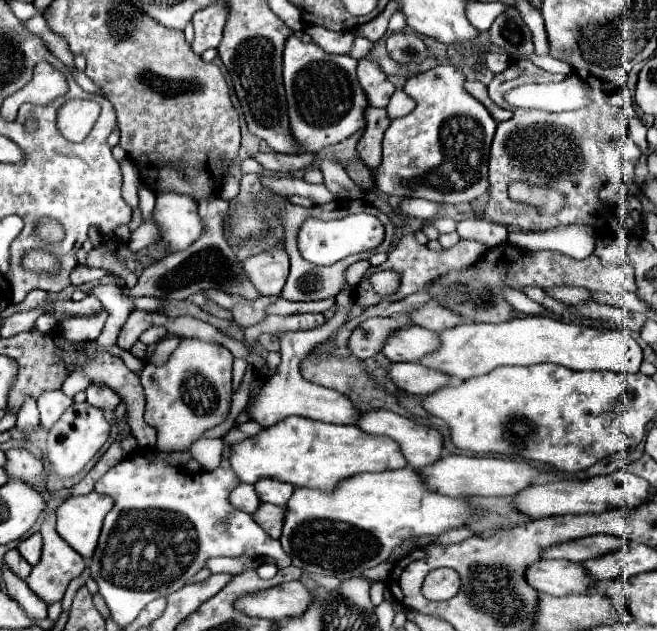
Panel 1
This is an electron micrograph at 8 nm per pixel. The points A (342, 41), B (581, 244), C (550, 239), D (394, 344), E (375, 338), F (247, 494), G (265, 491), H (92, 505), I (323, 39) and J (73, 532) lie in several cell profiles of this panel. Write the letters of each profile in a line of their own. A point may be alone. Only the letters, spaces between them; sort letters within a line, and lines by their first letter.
A I
B C
D
E
F
G
H J

